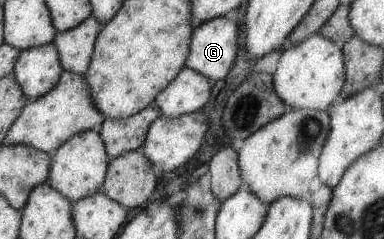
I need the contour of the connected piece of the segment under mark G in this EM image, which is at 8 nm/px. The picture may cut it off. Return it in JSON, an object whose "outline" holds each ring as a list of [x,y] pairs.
{"outline":[[[231,16],[217,17],[197,25],[186,66],[211,80],[227,78],[241,50],[241,28]]]}

